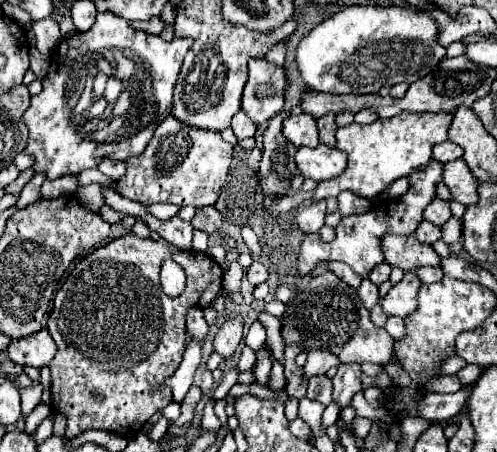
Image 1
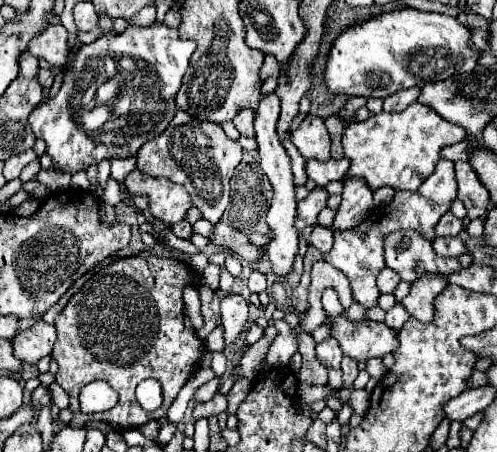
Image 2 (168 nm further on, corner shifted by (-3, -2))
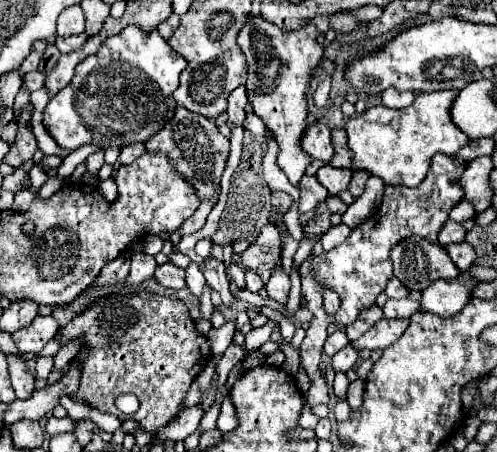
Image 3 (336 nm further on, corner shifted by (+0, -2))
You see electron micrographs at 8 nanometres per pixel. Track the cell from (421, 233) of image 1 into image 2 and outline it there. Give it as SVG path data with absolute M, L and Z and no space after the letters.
M435 238L433 248L443 258L459 258L461 254L467 254L467 246L459 238Z

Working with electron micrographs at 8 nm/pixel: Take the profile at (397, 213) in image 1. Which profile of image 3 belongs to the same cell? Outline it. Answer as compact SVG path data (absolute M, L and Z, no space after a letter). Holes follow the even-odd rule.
M436 154L432 158L428 176L422 180L416 188L406 186L386 186L382 206L358 228L350 232L350 236L330 252L324 252L320 256L310 256L300 264L300 278L302 278L302 308L310 310L312 322L306 330L306 338L300 344L300 366L310 378L310 388L304 392L304 400L308 406L328 404L330 402L330 388L326 384L326 376L320 372L320 356L322 346L326 340L326 328L330 322L342 320L342 326L352 324L362 310L370 308L378 294L384 292L388 278L392 276L392 262L388 258L390 248L408 238L408 236L424 236L430 242L438 242L438 232L442 224L448 218L448 212L454 204L458 204L464 196L458 180L464 170L464 160L458 160L454 156ZM314 272L314 274L312 274ZM328 286L338 292L342 306L334 316L328 316L322 308L322 294L320 288Z

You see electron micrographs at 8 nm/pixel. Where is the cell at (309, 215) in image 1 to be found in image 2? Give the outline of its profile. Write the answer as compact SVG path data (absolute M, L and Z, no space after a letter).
M315 188L309 192L305 200L297 204L297 218L295 218L295 228L301 232L305 226L315 226L317 224L317 214L325 208L327 204L327 190L325 188Z

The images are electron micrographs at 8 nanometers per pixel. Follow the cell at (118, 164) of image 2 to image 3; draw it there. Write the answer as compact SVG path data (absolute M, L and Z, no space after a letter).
M132 144L132 146L124 146L120 156L118 156L118 162L120 164L132 164L136 158L140 158L142 154L146 152L144 144Z

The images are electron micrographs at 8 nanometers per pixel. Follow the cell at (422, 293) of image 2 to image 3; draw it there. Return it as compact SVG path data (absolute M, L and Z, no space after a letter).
M462 274L454 280L434 280L426 290L422 290L420 306L424 312L436 314L440 318L454 316L470 300L472 288L476 284L476 278Z

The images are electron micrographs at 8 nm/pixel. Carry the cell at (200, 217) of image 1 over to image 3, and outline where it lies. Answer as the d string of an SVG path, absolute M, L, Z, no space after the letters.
M266 224L258 234L258 240L238 254L240 264L246 270L258 272L258 276L268 282L270 272L280 264L280 234L272 224Z

